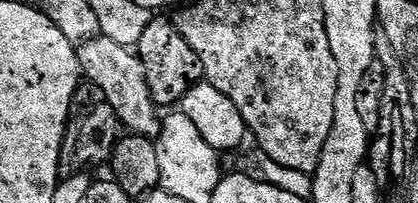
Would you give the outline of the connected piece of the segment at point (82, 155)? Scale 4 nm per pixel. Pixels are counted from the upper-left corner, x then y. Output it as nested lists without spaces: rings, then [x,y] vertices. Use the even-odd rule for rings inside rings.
[[[81,84],[75,89],[71,111],[67,117],[67,131],[59,157],[60,179],[76,178],[79,174],[92,172],[91,170],[97,169],[98,166],[106,167],[120,137],[121,123],[117,112],[113,112],[113,104],[105,100],[105,92],[101,92],[99,86]]]

